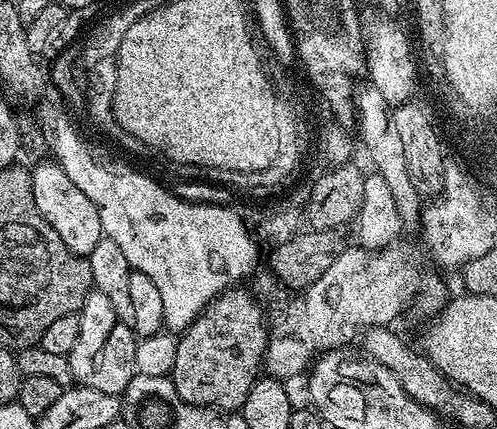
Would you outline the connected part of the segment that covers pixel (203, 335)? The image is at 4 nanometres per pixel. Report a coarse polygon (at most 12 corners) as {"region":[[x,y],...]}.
{"region":[[225,289],[179,334],[171,379],[240,411],[262,373],[264,309]]}

